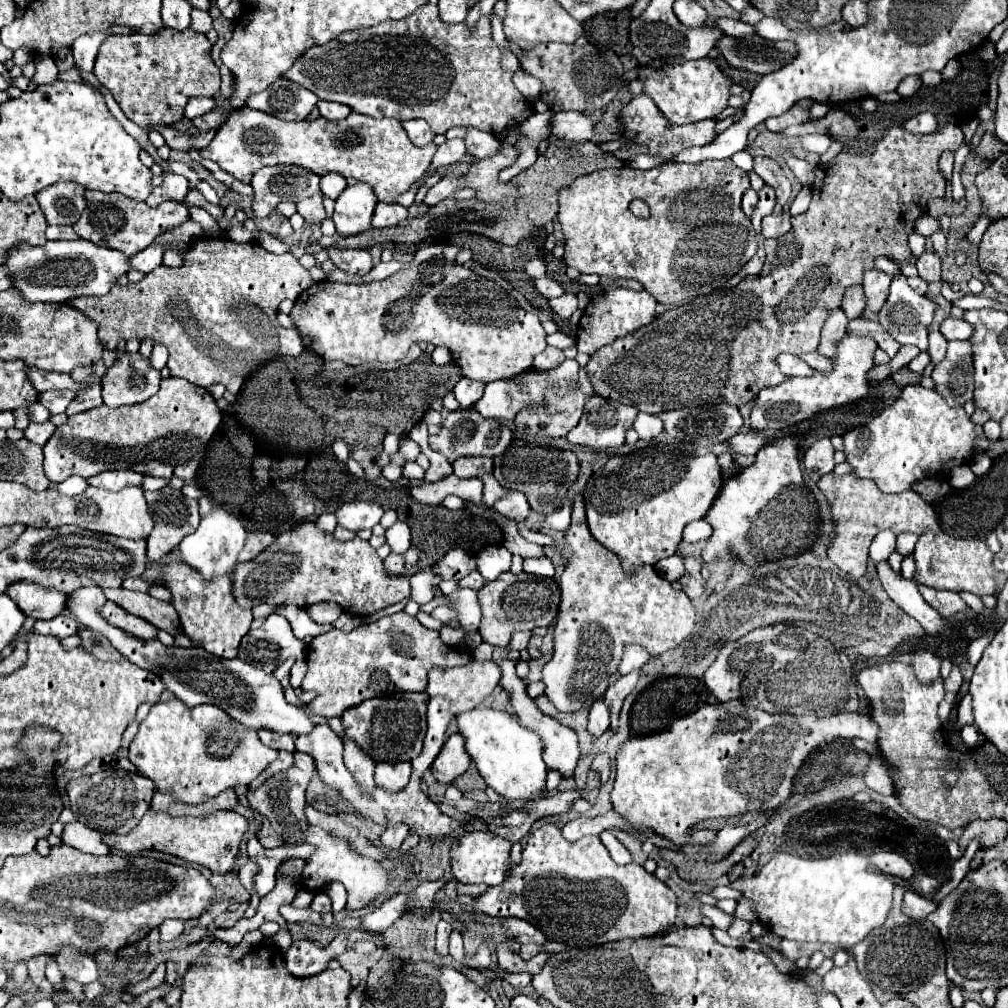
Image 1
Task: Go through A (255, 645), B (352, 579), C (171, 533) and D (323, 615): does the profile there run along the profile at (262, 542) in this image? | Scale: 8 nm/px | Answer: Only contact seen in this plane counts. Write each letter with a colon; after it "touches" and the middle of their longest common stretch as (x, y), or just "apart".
A: apart
B: touches (258, 553)
C: apart
D: apart

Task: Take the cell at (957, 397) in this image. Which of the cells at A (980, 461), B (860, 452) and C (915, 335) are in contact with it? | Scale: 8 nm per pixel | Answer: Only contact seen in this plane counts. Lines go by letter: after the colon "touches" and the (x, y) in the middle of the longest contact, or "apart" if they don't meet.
A: apart
B: touches (945, 399)
C: apart

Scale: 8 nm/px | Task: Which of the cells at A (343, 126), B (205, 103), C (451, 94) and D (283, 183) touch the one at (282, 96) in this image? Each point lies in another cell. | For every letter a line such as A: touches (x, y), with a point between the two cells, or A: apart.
A: touches (272, 114)
B: apart
C: touches (300, 86)
D: apart

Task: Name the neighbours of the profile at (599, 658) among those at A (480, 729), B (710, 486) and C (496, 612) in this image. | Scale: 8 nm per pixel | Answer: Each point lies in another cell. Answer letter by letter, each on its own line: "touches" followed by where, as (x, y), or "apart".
A: apart
B: touches (622, 563)
C: touches (559, 601)

